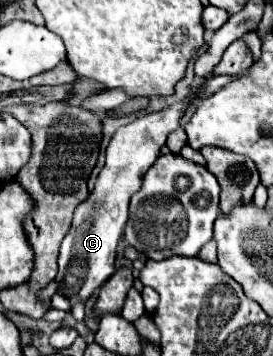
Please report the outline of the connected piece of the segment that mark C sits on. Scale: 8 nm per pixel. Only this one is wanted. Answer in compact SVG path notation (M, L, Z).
M201 88L191 92L185 100L175 102L159 112L139 116L113 134L107 146L107 162L99 172L97 184L87 200L83 200L75 208L71 228L63 238L59 252L59 272L55 278L59 286L57 292L63 294L71 304L85 302L115 272L115 246L125 230L129 200L141 188L145 172L159 158L159 150L165 144L167 136L179 128L179 120L183 118L185 110L199 94L199 90Z

